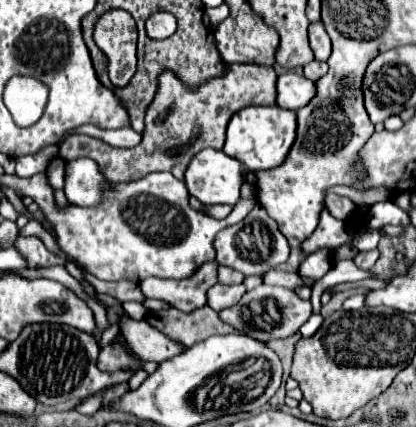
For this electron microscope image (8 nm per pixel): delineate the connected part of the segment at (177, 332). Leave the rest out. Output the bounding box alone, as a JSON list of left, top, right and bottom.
[146,305,240,347]

